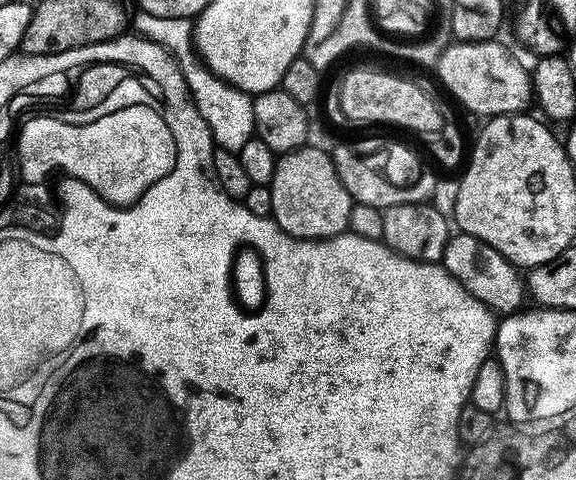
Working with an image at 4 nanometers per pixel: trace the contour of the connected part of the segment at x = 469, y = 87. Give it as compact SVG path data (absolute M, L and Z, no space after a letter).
M501 41L458 42L452 44L438 58L438 78L454 93L454 98L474 114L497 116L520 114L532 98L532 74L501 46Z

